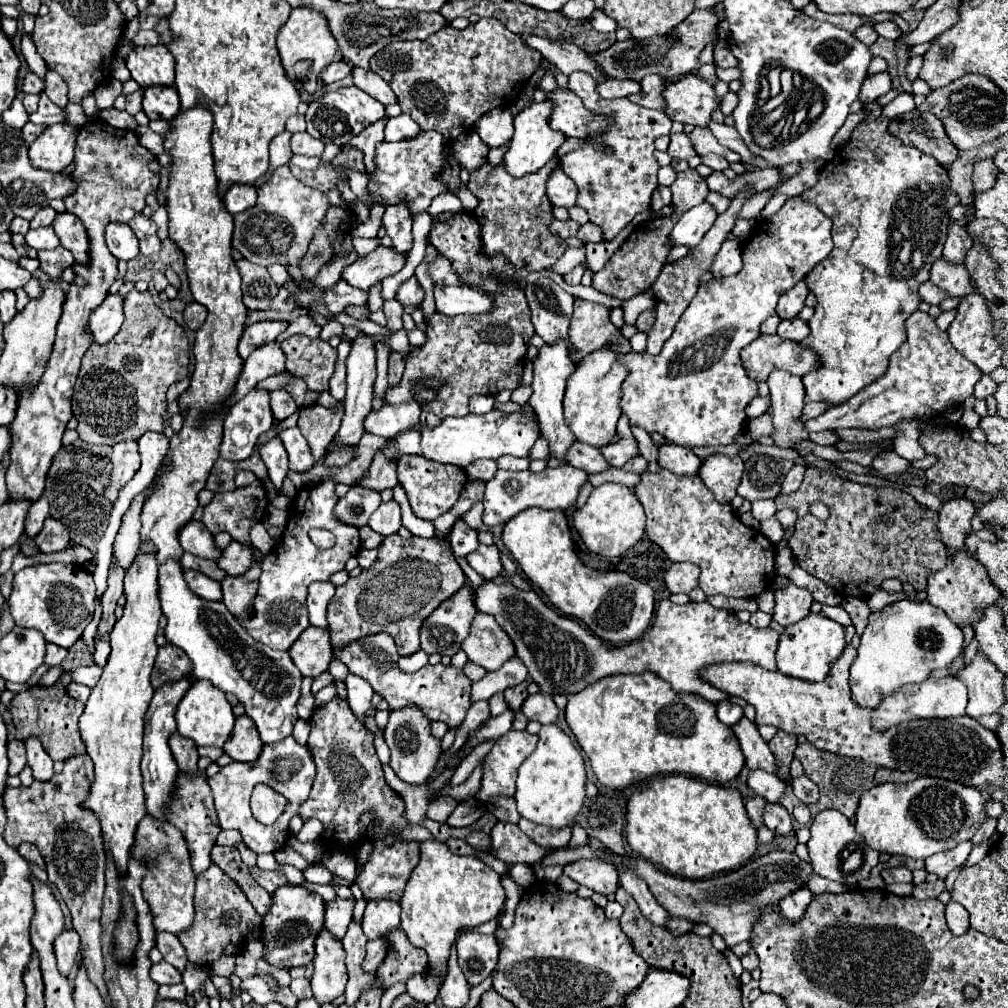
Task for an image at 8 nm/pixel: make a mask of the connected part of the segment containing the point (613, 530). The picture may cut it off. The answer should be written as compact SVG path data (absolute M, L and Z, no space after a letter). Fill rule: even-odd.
M606 482L594 488L586 506L576 510L574 514L574 528L580 532L588 550L600 556L624 554L644 536L644 524L646 524L646 514L644 514L642 502L638 500L632 488L616 482Z

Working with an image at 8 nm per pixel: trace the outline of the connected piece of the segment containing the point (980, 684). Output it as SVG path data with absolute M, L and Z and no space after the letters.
M976 654L976 658L964 666L958 678L968 684L970 700L966 714L970 718L1000 712L1006 704L1006 676L992 662L984 660L984 656Z

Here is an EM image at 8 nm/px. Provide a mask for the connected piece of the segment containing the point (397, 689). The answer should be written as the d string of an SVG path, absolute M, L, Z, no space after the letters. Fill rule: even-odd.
M384 632L360 638L360 640L352 642L348 648L334 650L334 656L340 658L350 668L352 674L366 678L372 684L374 692L384 696L384 700L390 704L390 710L396 710L396 708L402 708L404 704L414 702L414 704L420 704L420 708L424 708L424 712L428 712L430 720L444 720L450 728L464 722L464 716L470 708L470 684L472 682L464 676L461 669L456 670L442 663L436 664L436 666L427 663L418 672L406 674L396 664L398 656L396 656L396 646L394 646L392 636L388 636ZM462 688L468 688L468 692L462 692Z

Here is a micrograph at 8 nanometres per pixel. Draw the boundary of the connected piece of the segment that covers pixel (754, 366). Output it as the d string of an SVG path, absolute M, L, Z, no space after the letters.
M760 334L752 344L742 348L742 364L750 378L766 380L772 368L782 368L802 376L808 370L818 368L818 358L798 342L780 340L778 334Z

